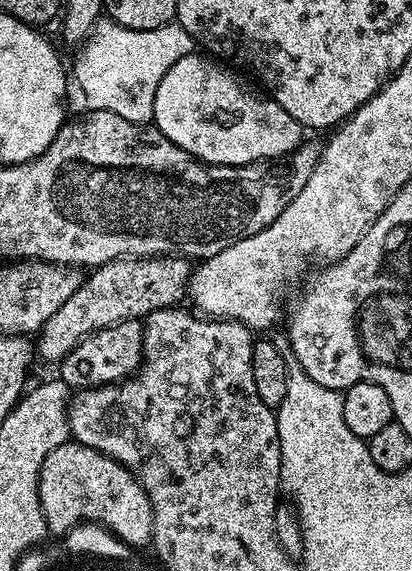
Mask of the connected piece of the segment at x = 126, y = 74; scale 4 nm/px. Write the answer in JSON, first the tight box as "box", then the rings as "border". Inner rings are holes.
{"box":[77,18,194,125],"border":[[[102,18],[93,31],[80,44],[81,56],[77,59],[77,83],[85,98],[85,107],[91,111],[106,111],[123,117],[123,121],[149,125],[153,123],[155,89],[159,81],[179,57],[194,54],[193,38],[174,21],[159,29],[136,31]]]}

